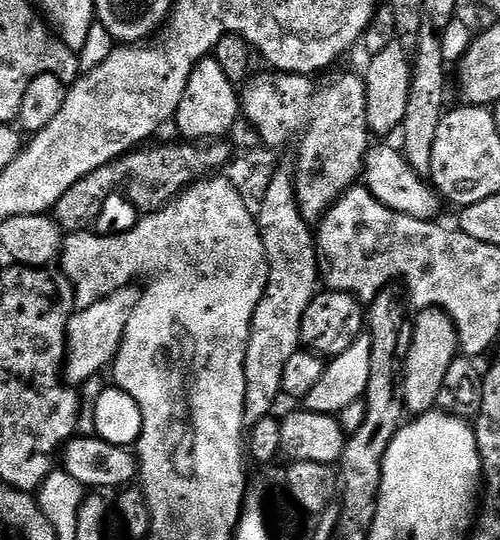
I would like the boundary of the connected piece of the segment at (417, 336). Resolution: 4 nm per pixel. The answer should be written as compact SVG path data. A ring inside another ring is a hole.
M423 310L413 319L412 344L408 348L406 369L402 371L402 405L410 416L431 413L437 407L437 397L444 376L455 358L459 357L458 334L450 325L449 318L441 312Z

